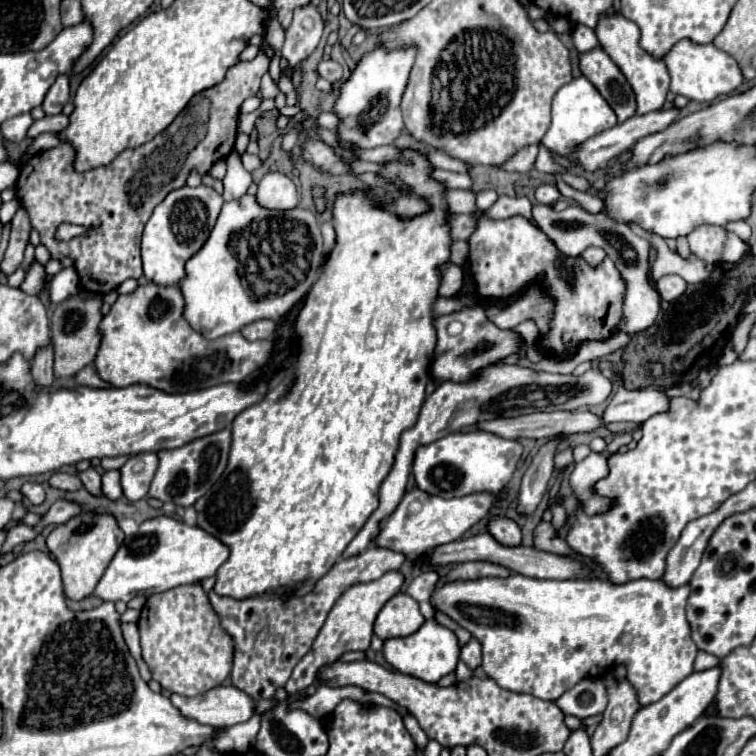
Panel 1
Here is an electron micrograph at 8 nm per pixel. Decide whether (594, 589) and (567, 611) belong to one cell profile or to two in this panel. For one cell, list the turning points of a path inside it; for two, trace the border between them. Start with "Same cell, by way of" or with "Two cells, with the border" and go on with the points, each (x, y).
Same cell, by way of (580, 604)

